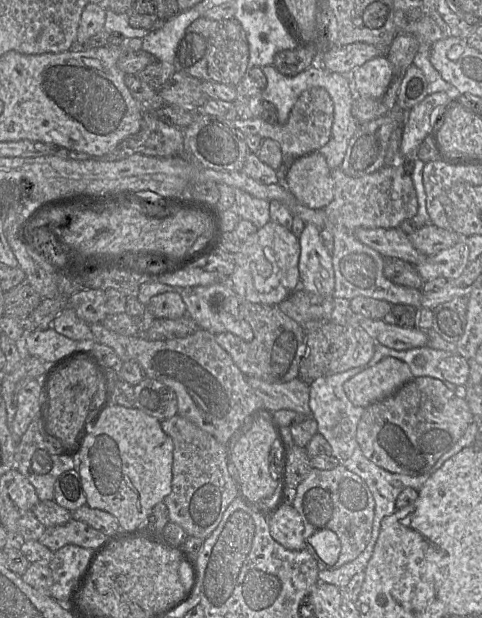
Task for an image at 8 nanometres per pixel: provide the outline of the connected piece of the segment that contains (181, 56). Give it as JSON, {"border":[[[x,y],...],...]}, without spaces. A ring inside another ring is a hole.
{"border":[[[196,19],[185,31],[176,51],[175,72],[188,74],[200,81],[215,81],[236,86],[248,72],[249,45],[241,24],[235,19]]]}

